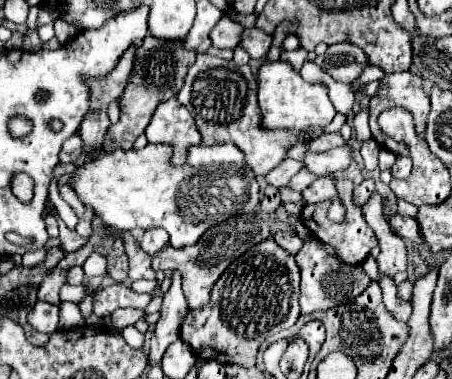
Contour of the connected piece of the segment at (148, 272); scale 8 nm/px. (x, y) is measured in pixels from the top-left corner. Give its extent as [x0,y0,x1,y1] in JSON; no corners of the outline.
[123,233,155,279]

